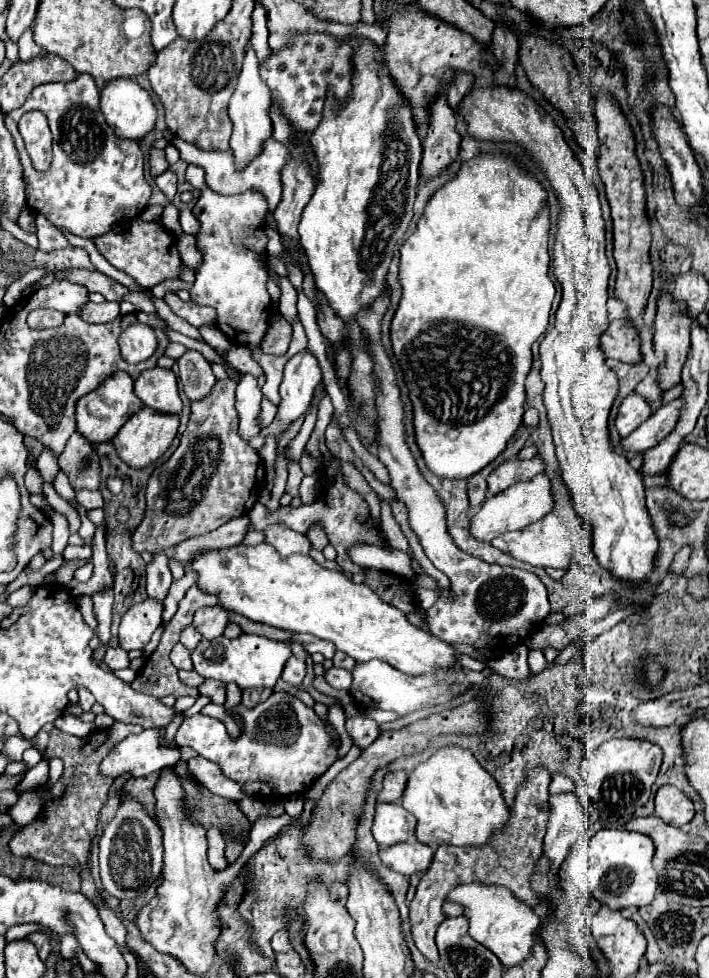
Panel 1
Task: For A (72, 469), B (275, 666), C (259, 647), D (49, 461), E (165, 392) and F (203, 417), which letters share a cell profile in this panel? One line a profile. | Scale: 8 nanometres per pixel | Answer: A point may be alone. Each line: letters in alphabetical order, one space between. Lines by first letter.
A
B C
D
E
F

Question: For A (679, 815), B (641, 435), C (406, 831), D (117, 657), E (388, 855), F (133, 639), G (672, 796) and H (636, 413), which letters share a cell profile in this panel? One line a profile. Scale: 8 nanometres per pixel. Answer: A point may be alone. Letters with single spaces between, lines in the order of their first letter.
A G
B
C
D
E
F
H

